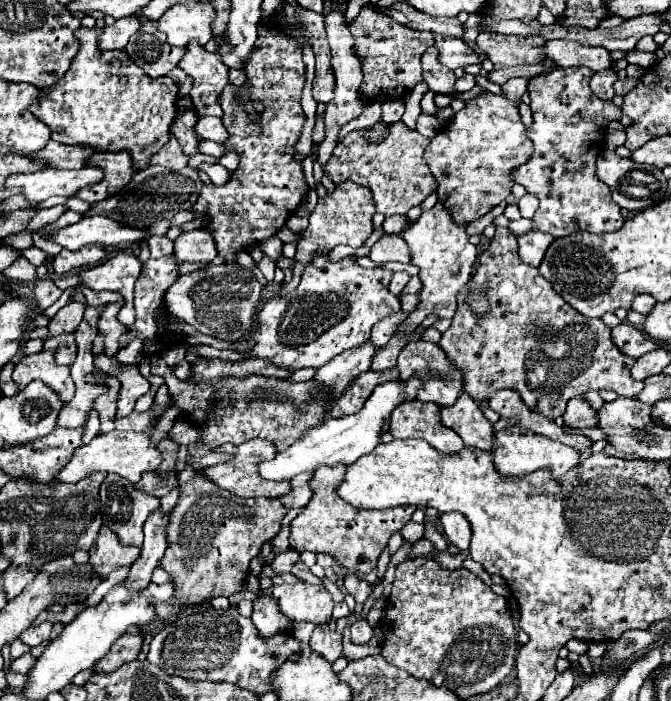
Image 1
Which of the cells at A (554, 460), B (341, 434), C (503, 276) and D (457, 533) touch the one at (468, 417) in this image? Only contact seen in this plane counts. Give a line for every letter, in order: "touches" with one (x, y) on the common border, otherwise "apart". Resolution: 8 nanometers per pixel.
A: touches (492, 441)
B: apart
C: touches (471, 397)
D: apart

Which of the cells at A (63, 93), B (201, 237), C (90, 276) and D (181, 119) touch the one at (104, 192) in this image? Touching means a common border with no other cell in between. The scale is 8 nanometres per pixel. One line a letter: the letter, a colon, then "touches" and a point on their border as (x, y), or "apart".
A: touches (118, 150)
B: apart
C: apart
D: apart

